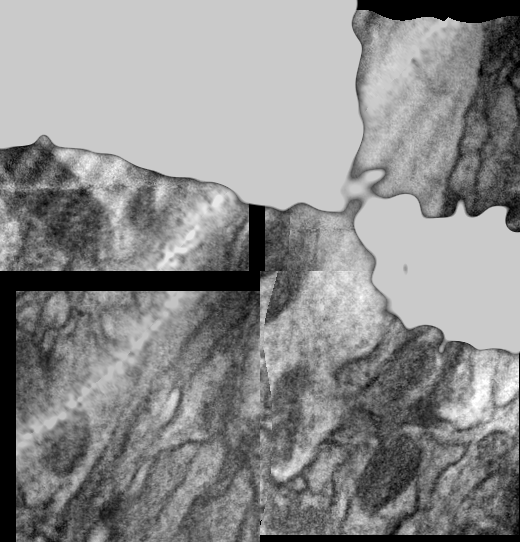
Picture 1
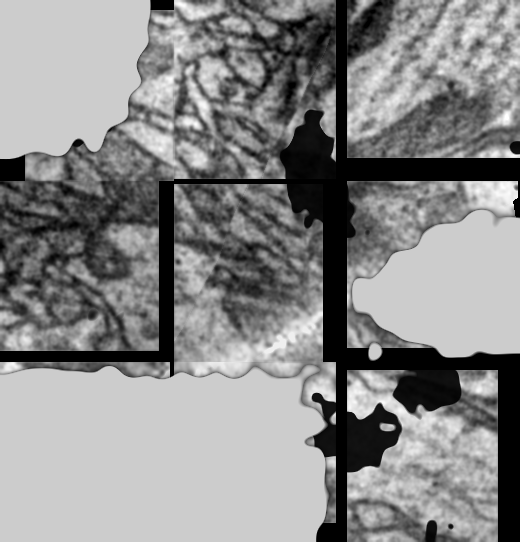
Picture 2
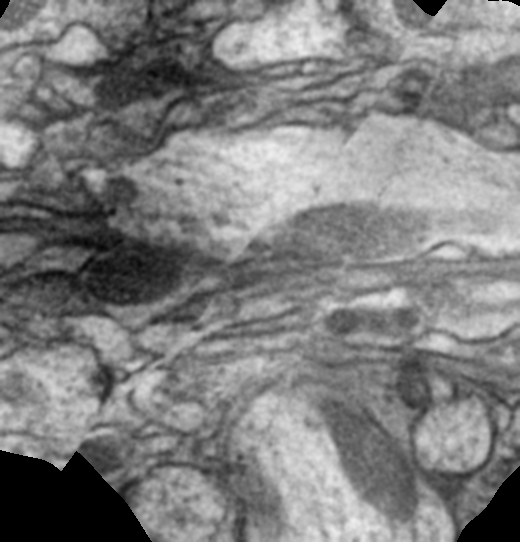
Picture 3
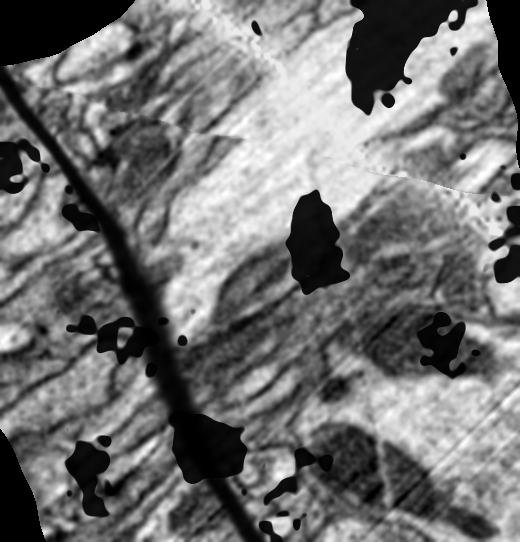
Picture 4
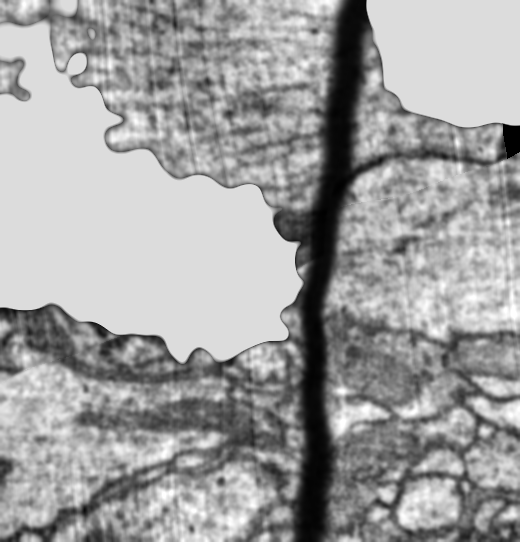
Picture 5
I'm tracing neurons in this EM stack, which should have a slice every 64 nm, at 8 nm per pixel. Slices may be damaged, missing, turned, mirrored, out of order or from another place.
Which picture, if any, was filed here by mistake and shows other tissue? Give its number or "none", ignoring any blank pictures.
5

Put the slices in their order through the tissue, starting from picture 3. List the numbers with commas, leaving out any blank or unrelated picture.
3, 2, 1, 4

